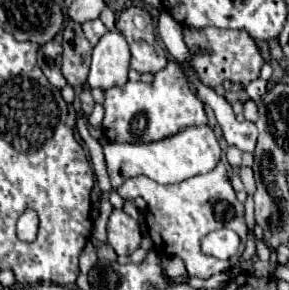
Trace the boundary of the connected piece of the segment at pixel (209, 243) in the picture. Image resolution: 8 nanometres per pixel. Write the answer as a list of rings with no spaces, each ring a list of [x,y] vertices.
[[[221,228],[207,234],[201,242],[201,248],[205,254],[215,258],[231,258],[239,250],[239,236],[233,230]]]

